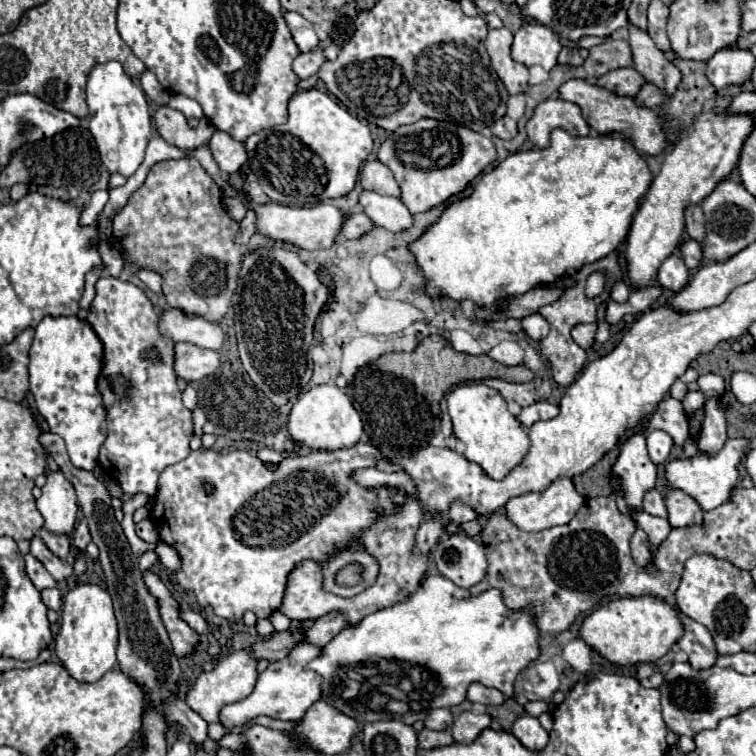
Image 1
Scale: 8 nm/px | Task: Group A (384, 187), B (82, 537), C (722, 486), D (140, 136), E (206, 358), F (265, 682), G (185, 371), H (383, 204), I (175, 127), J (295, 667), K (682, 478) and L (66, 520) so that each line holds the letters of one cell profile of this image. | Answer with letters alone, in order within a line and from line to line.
A
B
C K
D
E G
F J
H
I
L

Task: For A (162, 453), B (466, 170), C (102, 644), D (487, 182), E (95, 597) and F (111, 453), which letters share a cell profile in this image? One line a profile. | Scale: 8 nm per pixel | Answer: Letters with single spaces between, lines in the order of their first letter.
A F
B
C E
D

